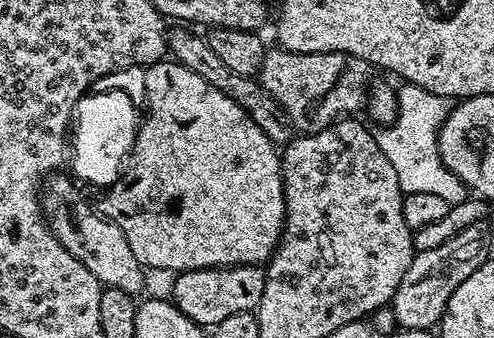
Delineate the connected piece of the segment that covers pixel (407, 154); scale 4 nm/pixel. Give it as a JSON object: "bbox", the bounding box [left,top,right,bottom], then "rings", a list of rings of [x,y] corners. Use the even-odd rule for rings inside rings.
{"bbox":[375,83,468,201],"rings":[[[403,83],[400,86],[397,89],[399,110],[395,119],[391,124],[382,126],[375,133],[375,139],[386,158],[393,163],[401,189],[404,193],[426,191],[432,195],[441,195],[441,199],[446,201],[451,197],[456,197],[458,201],[468,200],[467,186],[460,177],[453,175],[453,171],[443,166],[439,154],[439,128],[451,114],[452,98],[433,95],[433,91],[425,91],[416,85]]]}

